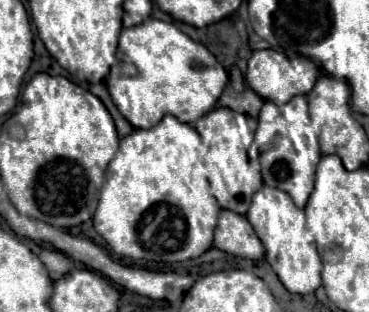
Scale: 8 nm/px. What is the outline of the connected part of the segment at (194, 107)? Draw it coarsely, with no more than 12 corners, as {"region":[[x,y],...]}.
{"region":[[154,17],[122,29],[106,79],[136,129],[212,111],[228,73]]}

